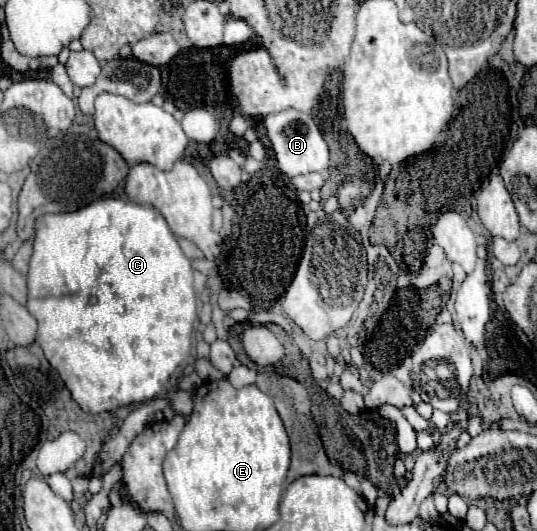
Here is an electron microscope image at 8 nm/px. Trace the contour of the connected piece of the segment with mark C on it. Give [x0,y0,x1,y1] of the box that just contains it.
[27,199,195,413]

